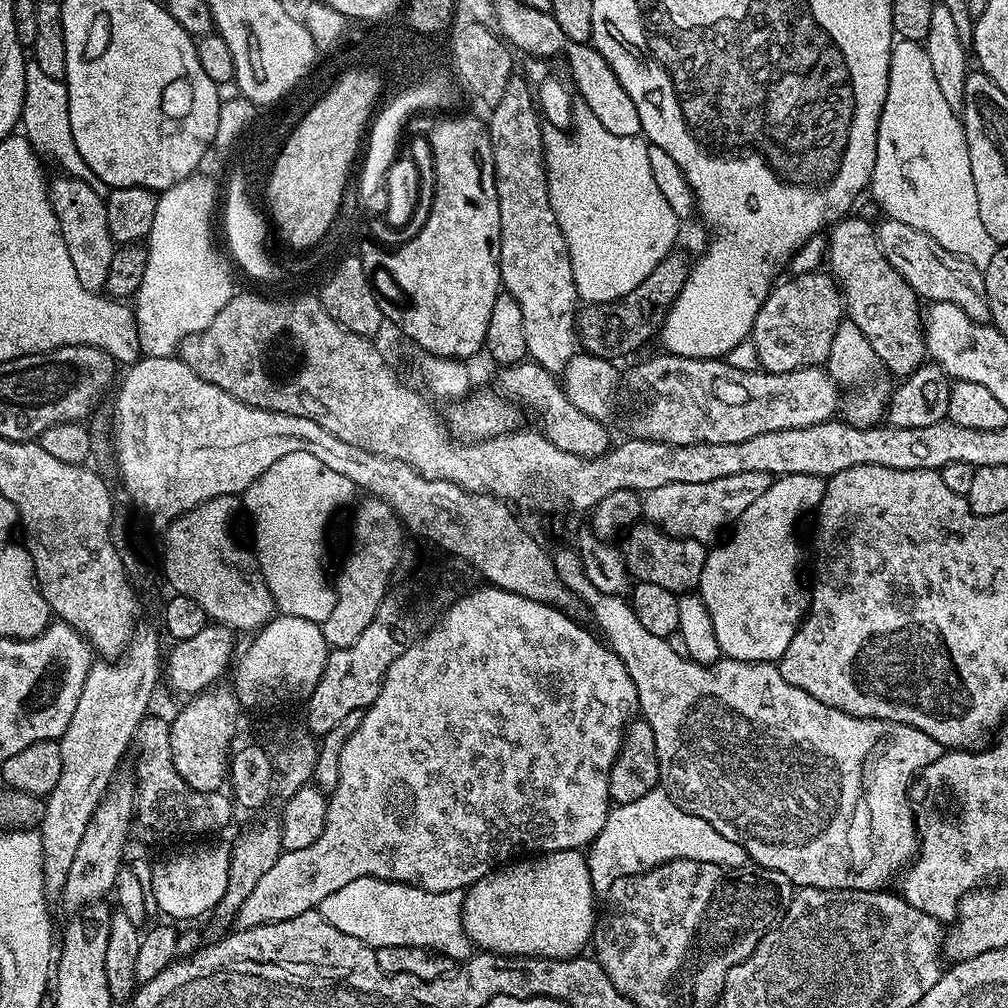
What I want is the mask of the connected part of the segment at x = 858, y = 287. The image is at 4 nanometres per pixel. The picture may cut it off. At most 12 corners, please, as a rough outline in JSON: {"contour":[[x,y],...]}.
{"contour":[[856,215],[826,262],[847,319],[903,378],[927,357],[920,297]]}

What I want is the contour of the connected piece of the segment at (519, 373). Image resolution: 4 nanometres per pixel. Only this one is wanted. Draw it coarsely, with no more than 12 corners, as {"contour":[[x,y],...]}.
{"contour":[[533,360],[500,370],[499,391],[532,410],[566,453],[612,446],[606,424],[582,413]]}

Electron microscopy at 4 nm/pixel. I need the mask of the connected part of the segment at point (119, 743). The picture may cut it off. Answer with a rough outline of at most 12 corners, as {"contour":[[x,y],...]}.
{"contour":[[160,640],[86,674],[46,797],[44,893],[59,899],[86,826],[162,680]]}

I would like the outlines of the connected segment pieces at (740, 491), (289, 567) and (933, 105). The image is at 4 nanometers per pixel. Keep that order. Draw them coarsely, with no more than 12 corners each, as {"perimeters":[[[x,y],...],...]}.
{"perimeters":[[[730,474],[643,493],[643,519],[712,546],[773,477]],[[311,454],[243,493],[277,613],[323,625],[324,527],[354,493]],[[918,41],[892,45],[871,192],[976,268],[964,125]]]}

